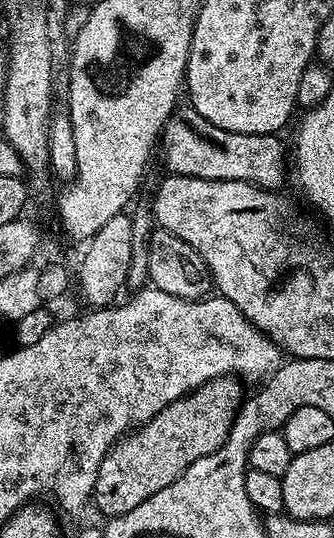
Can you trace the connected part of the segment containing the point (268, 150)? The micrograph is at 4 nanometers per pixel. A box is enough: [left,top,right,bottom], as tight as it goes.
[160,107,288,190]

